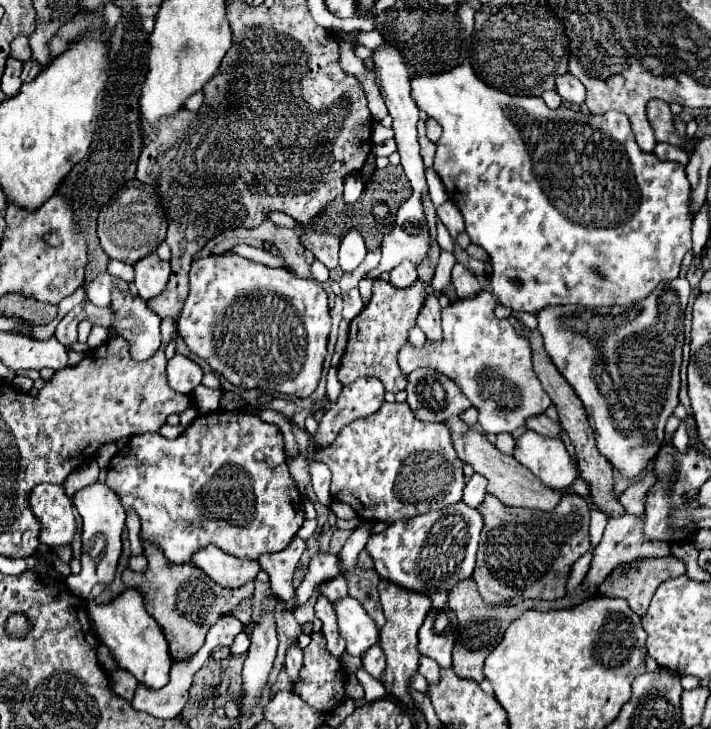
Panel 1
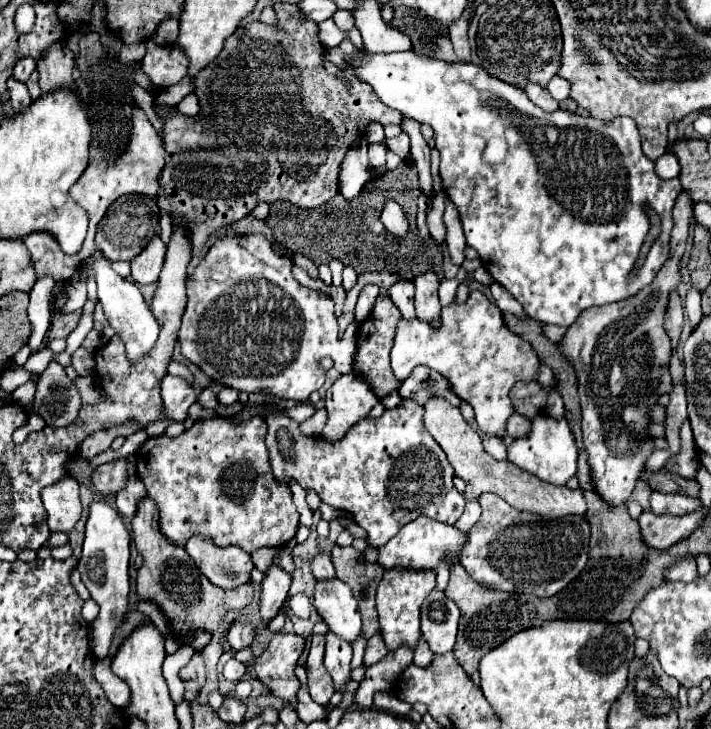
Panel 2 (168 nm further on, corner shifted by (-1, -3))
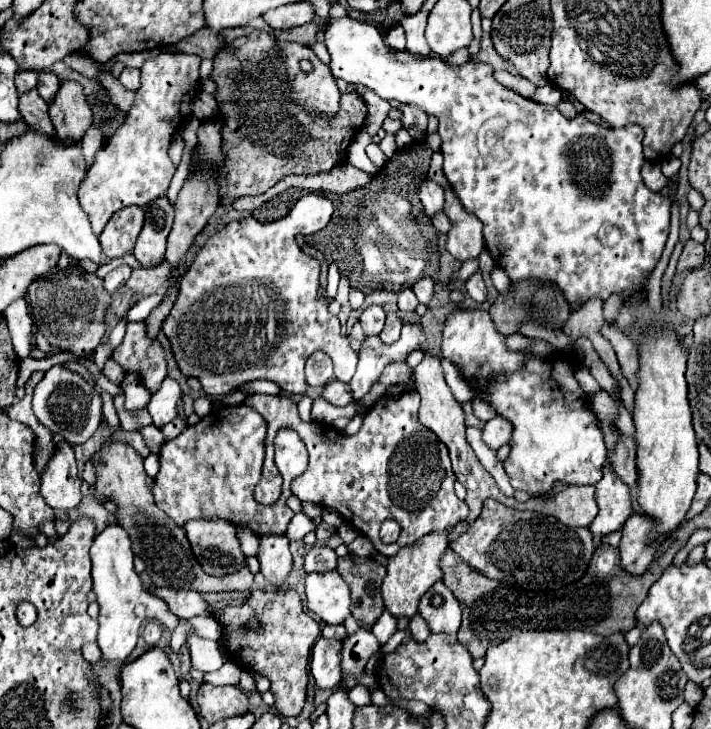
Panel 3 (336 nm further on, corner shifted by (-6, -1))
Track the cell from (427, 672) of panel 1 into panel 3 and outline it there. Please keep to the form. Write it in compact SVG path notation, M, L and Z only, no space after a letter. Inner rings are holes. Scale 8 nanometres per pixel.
M416 613L416 617L412 617L412 621L410 621L410 633L412 633L412 637L414 637L418 643L426 641L426 637L430 635L430 629L428 629L424 617L420 617L420 613Z

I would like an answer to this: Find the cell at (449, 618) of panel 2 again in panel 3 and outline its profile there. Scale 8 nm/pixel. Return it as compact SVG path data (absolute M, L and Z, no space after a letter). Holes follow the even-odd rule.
M436 581L422 595L418 609L432 633L448 633L448 635L458 633L462 617L460 603L442 581Z

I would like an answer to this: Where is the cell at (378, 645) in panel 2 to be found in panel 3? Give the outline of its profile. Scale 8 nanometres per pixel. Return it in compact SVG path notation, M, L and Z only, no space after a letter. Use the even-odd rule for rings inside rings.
M384 609L384 613L378 617L376 625L372 627L372 633L380 641L380 645L384 645L394 635L394 631L396 631L396 617L392 617L392 613L386 613L386 609Z

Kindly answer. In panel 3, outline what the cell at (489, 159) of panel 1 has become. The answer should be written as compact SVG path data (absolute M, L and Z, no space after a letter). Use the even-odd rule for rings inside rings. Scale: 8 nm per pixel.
M328 19L324 25L324 45L330 53L330 71L336 79L344 79L348 83L354 85L364 85L368 89L372 89L376 95L380 95L382 99L396 99L404 105L414 103L418 107L422 107L428 115L436 115L440 121L438 133L442 137L442 155L444 155L444 175L450 181L452 189L456 191L458 199L464 201L464 209L468 213L474 213L482 225L484 225L484 241L486 247L490 251L490 255L494 257L496 265L500 265L502 269L506 269L508 277L512 281L518 279L526 279L526 277L534 277L534 279L548 279L554 281L566 301L578 303L578 301L588 301L594 295L600 295L602 299L608 299L612 293L620 293L620 291L628 291L632 289L636 283L640 283L640 279L656 267L666 239L668 239L668 231L670 231L670 199L650 191L642 177L640 177L640 169L644 165L644 155L642 155L642 129L636 125L626 125L622 129L612 129L612 127L600 127L594 125L590 121L586 121L582 115L574 117L574 119L566 119L556 107L552 105L542 105L542 103L534 103L518 93L514 93L508 87L502 87L500 83L496 83L496 79L492 77L492 67L480 61L468 61L462 67L450 67L448 63L444 63L440 57L416 57L408 51L392 51L380 31L360 19Z

